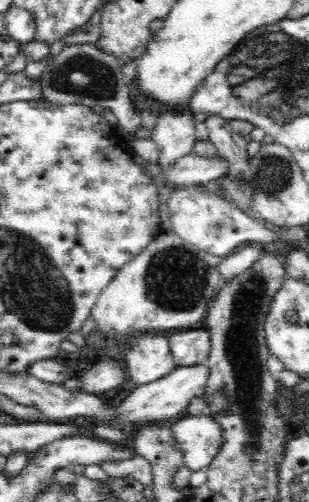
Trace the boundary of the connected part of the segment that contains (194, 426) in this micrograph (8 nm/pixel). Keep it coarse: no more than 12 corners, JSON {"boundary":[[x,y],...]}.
{"boundary":[[208,413],[179,419],[172,434],[184,466],[206,469],[224,442]]}

